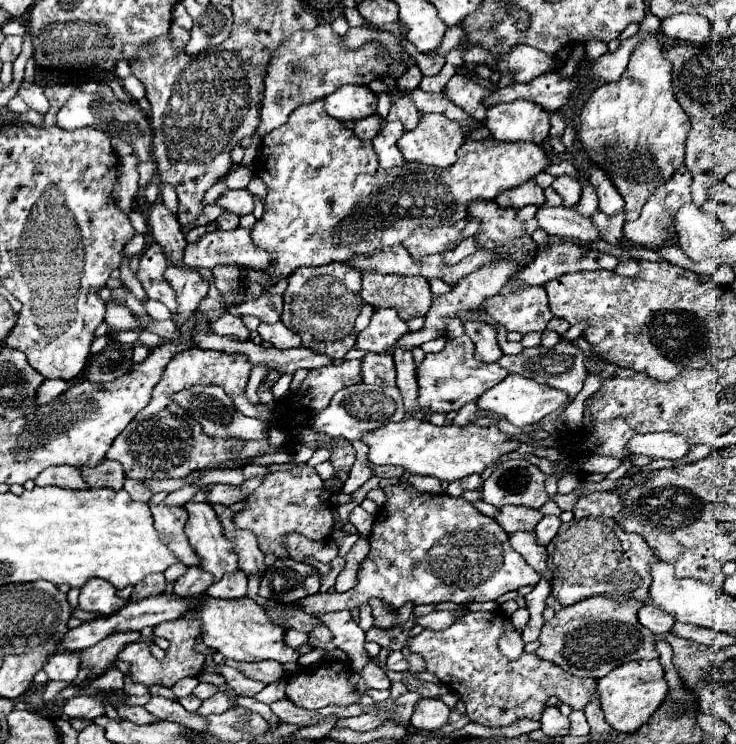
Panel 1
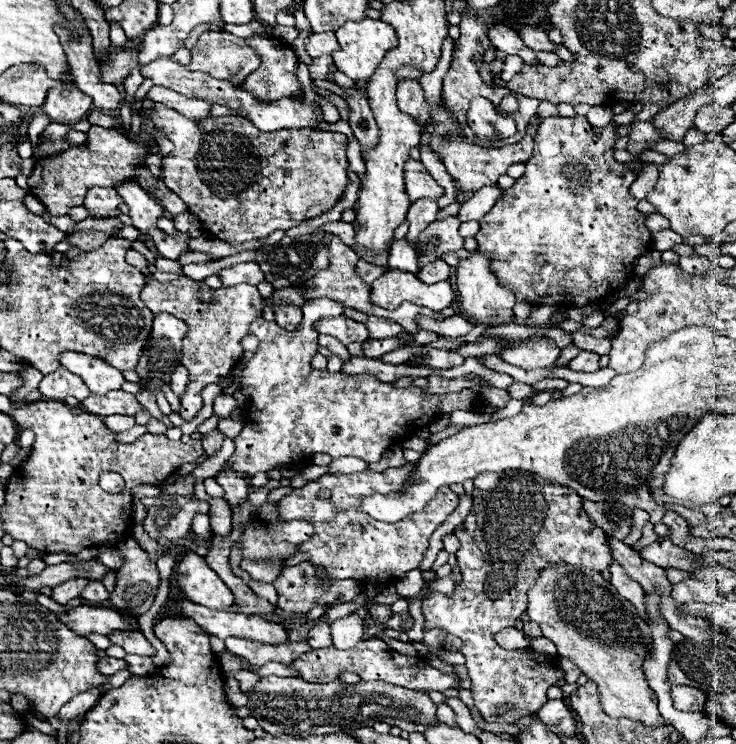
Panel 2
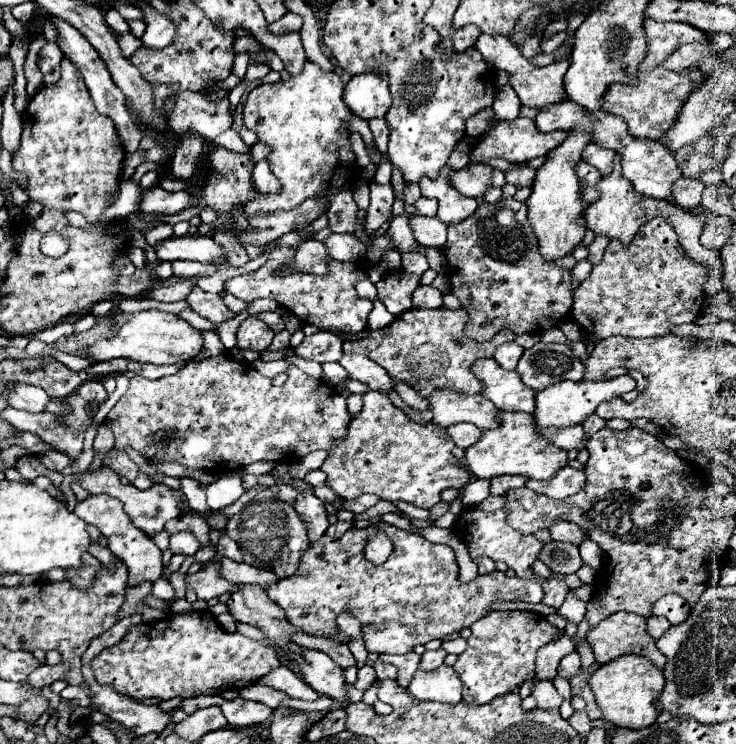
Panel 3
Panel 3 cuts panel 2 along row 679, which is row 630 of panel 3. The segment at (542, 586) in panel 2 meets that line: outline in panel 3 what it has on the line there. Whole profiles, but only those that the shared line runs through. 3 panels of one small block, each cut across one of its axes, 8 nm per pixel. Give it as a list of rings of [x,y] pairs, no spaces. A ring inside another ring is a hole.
[[[616,612],[608,618],[604,618],[598,626],[590,628],[586,634],[586,640],[592,646],[592,652],[596,656],[598,664],[606,664],[612,662],[624,654],[638,654],[638,656],[646,656],[656,668],[664,668],[666,658],[660,654],[660,650],[656,648],[656,640],[652,636],[648,636],[646,632],[646,618],[638,616],[638,614],[630,614],[630,612]]]

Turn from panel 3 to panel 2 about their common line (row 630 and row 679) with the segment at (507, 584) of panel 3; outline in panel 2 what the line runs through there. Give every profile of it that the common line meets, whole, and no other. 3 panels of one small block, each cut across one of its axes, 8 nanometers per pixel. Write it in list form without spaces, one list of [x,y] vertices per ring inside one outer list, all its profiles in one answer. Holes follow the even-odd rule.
[[[380,638],[362,640],[350,650],[338,650],[334,646],[328,646],[322,650],[312,650],[312,652],[300,656],[294,664],[290,664],[290,668],[296,668],[306,682],[314,682],[314,684],[332,682],[342,672],[356,672],[366,682],[382,680],[382,682],[410,688],[410,690],[438,690],[438,692],[442,692],[444,688],[456,688],[460,682],[454,676],[446,676],[440,670],[430,668],[422,658],[412,658],[412,656],[404,656],[396,650],[390,650],[390,646]]]

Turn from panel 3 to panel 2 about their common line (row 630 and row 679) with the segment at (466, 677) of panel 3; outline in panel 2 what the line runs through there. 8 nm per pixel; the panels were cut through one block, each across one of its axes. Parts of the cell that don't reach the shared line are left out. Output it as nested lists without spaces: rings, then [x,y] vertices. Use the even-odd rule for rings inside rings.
[[[500,470],[500,474],[478,474],[474,478],[474,506],[470,514],[464,518],[464,522],[454,530],[456,538],[460,540],[460,550],[456,552],[458,568],[462,574],[462,584],[454,588],[450,596],[440,592],[430,592],[426,596],[418,594],[414,598],[408,598],[408,602],[414,602],[416,598],[422,598],[422,616],[424,616],[424,630],[442,628],[452,636],[458,636],[464,646],[460,652],[466,656],[466,668],[472,678],[472,696],[478,714],[484,722],[498,724],[498,726],[512,726],[522,716],[534,714],[548,702],[548,688],[560,680],[566,678],[566,674],[560,670],[560,658],[548,656],[542,652],[536,652],[534,648],[528,650],[506,650],[496,644],[494,634],[500,632],[506,626],[514,626],[514,622],[520,618],[522,612],[526,612],[528,606],[528,590],[534,586],[536,578],[540,576],[540,570],[548,566],[556,566],[560,562],[572,564],[572,566],[584,566],[602,572],[610,566],[610,548],[604,538],[604,530],[598,526],[592,526],[588,514],[584,514],[582,498],[568,490],[568,486],[560,486],[558,482],[550,482],[534,472],[524,470]],[[514,702],[516,716],[502,716],[502,718],[490,718],[492,708],[498,704]]]

